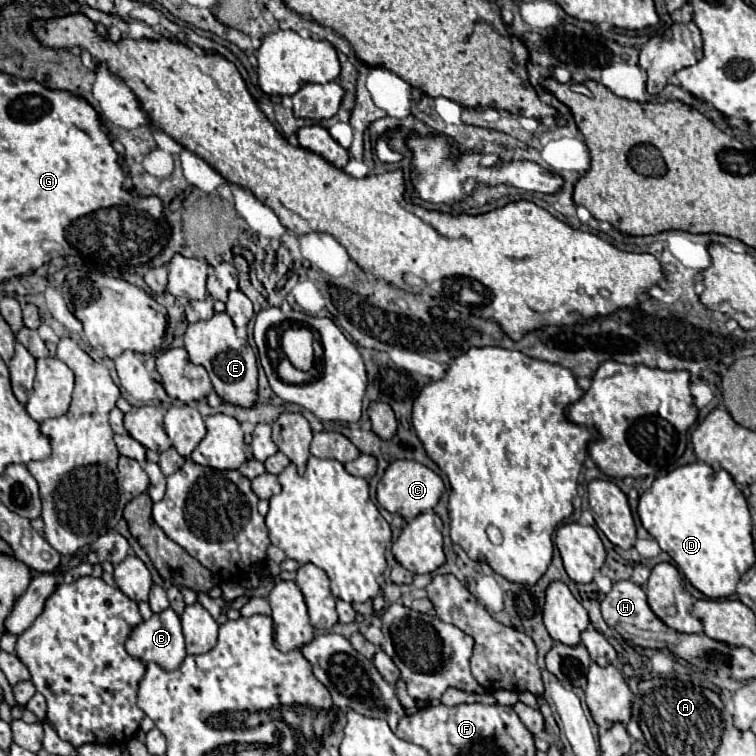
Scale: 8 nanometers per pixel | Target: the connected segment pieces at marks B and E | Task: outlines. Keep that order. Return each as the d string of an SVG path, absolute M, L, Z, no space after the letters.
M164 609L160 613L154 613L148 621L138 623L132 633L128 635L126 641L126 651L132 657L140 657L140 661L148 663L148 661L156 661L158 665L164 665L164 669L172 671L176 669L184 657L186 657L186 647L184 647L184 633L182 633L182 625L180 625L180 617L174 613L174 609Z
M214 313L208 321L190 323L184 333L184 347L190 353L190 361L202 365L214 385L214 391L226 401L236 403L240 407L252 407L258 401L258 367L256 355L246 339L236 335L234 323L226 313Z

